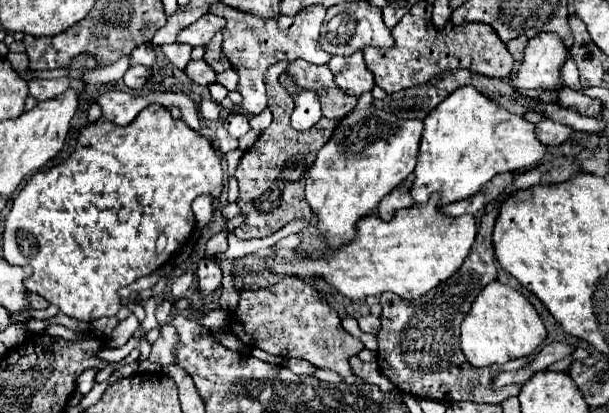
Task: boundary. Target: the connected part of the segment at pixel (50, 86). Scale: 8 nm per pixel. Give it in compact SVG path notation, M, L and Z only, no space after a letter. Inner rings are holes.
M33 79L33 81L29 81L29 93L37 101L55 99L65 89L75 89L75 93L81 97L85 91L85 83L81 83L77 79Z

